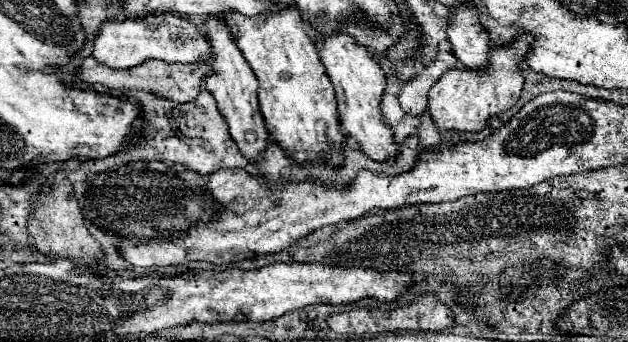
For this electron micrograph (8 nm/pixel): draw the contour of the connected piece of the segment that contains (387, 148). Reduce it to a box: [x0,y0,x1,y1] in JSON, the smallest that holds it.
[320,34,400,162]

